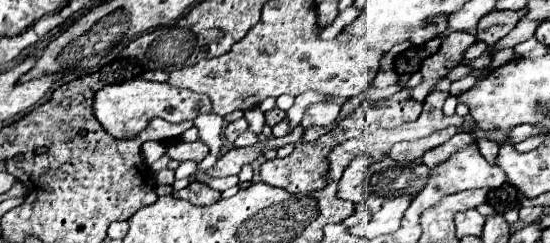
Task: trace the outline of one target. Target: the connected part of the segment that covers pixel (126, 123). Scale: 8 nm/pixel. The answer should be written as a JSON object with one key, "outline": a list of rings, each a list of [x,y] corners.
{"outline":[[[143,79],[125,81],[119,85],[107,85],[93,97],[93,115],[101,127],[115,139],[135,137],[145,129],[153,117],[161,117],[171,123],[181,123],[195,119],[199,113],[211,113],[211,101],[205,95],[193,93],[189,89],[173,89],[167,83],[151,83]]]}

